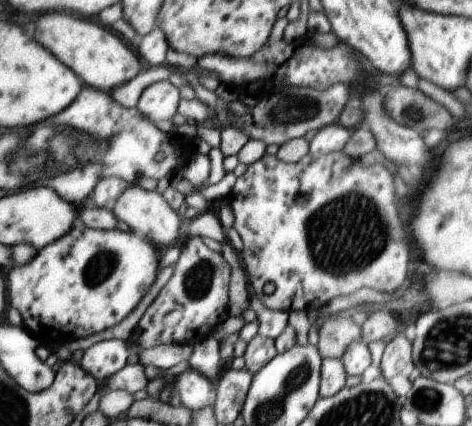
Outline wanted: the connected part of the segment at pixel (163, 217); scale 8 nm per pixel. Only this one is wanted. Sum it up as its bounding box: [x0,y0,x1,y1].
[113,183,186,249]

